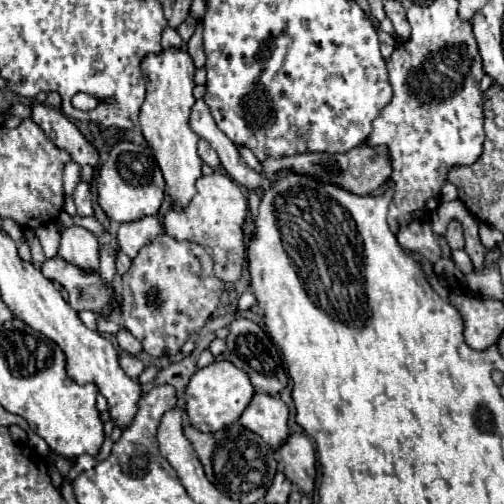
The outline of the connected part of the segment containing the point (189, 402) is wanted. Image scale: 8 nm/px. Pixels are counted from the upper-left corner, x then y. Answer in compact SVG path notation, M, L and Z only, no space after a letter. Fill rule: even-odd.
M214 362L206 368L196 370L190 378L190 384L186 388L186 414L194 428L202 432L218 432L240 418L242 410L246 410L254 394L256 390L244 370L238 370L238 366L232 362Z

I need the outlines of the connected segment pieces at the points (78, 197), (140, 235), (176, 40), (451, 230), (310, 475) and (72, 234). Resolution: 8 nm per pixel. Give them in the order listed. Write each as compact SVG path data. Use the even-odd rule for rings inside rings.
M80 182L74 190L74 202L78 208L80 216L94 216L94 208L92 208L92 194L90 194L90 184L88 182Z
M144 216L140 220L120 224L116 240L118 240L120 250L124 254L128 254L130 258L134 258L138 254L138 250L142 246L146 246L148 242L152 242L158 234L162 234L158 216Z
M166 28L162 32L162 48L170 50L170 46L186 46L186 42L180 38L180 34L174 28Z
M452 220L452 222L448 224L446 238L448 238L450 248L462 248L462 246L464 246L464 240L462 240L462 224L460 224L458 220Z
M290 434L288 442L280 446L286 476L306 494L314 490L316 482L316 452L312 442L302 434Z
M82 226L64 228L58 256L84 270L98 270L98 240Z

